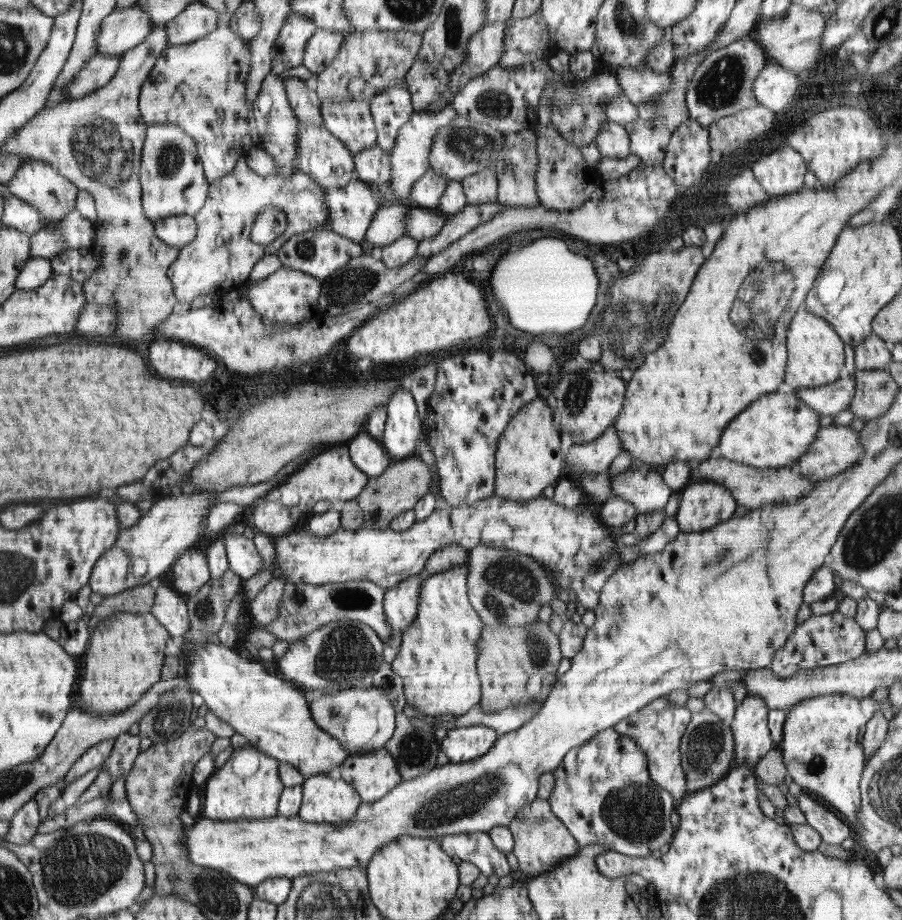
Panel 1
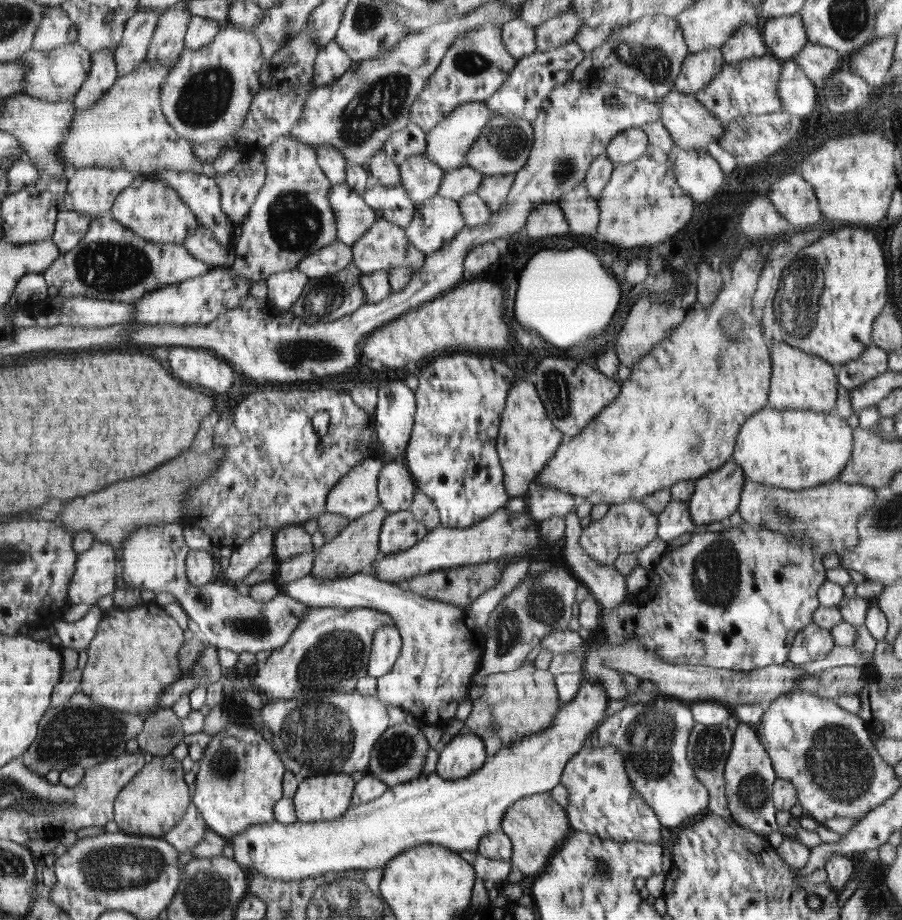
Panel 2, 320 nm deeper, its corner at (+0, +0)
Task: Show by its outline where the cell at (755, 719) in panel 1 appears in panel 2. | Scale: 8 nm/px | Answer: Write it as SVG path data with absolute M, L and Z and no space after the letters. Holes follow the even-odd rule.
M740 722L737 726L723 777L731 818L740 826L753 830L757 836L768 841L768 836L779 830L776 824L777 808L772 798L773 784L777 779L777 774L754 726L744 722Z

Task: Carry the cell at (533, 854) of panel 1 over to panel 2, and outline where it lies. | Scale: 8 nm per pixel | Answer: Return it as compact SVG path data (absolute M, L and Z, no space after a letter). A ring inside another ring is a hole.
M550 791L518 799L504 813L501 821L501 829L513 845L511 864L524 876L543 873L546 865L564 844L570 827L565 808L552 798Z

